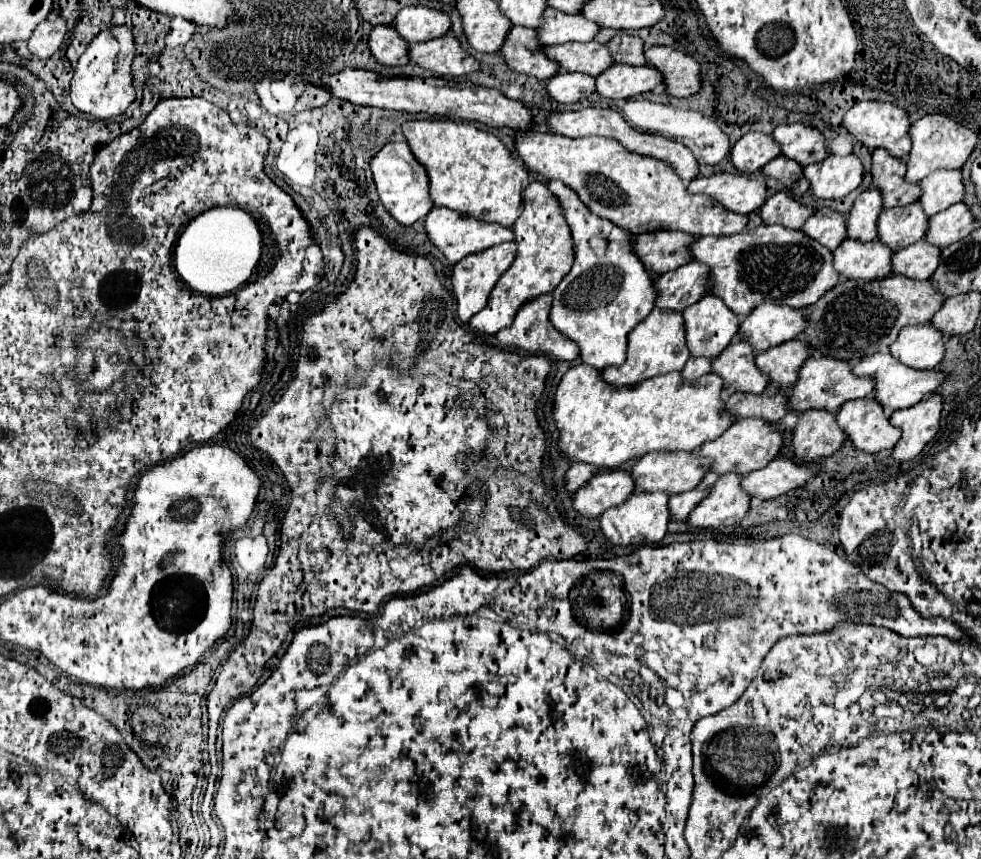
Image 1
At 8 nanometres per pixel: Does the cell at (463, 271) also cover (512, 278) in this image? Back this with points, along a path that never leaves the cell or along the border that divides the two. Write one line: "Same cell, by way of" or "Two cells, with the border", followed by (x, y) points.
Two cells, with the border (468, 326), (469, 321), (486, 307), (494, 286), (502, 277), (502, 274), (514, 263), (517, 254), (517, 244), (515, 241)

